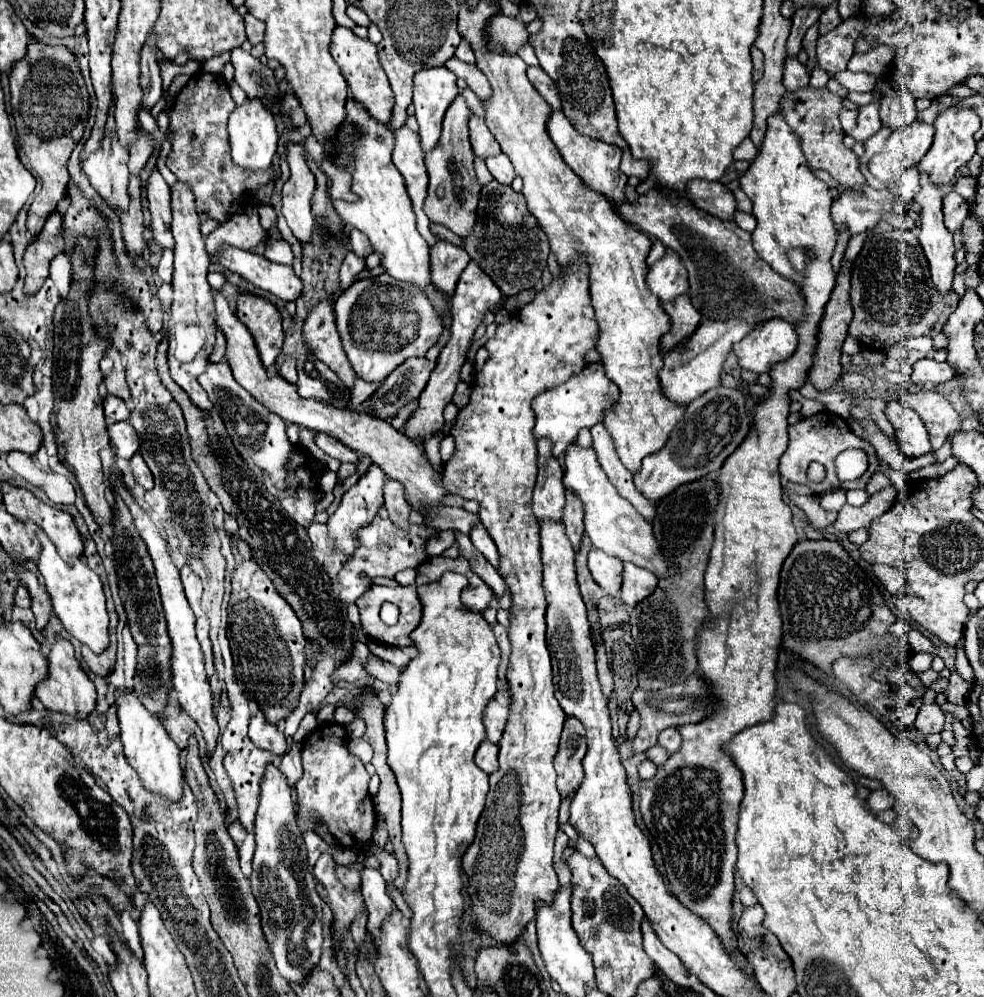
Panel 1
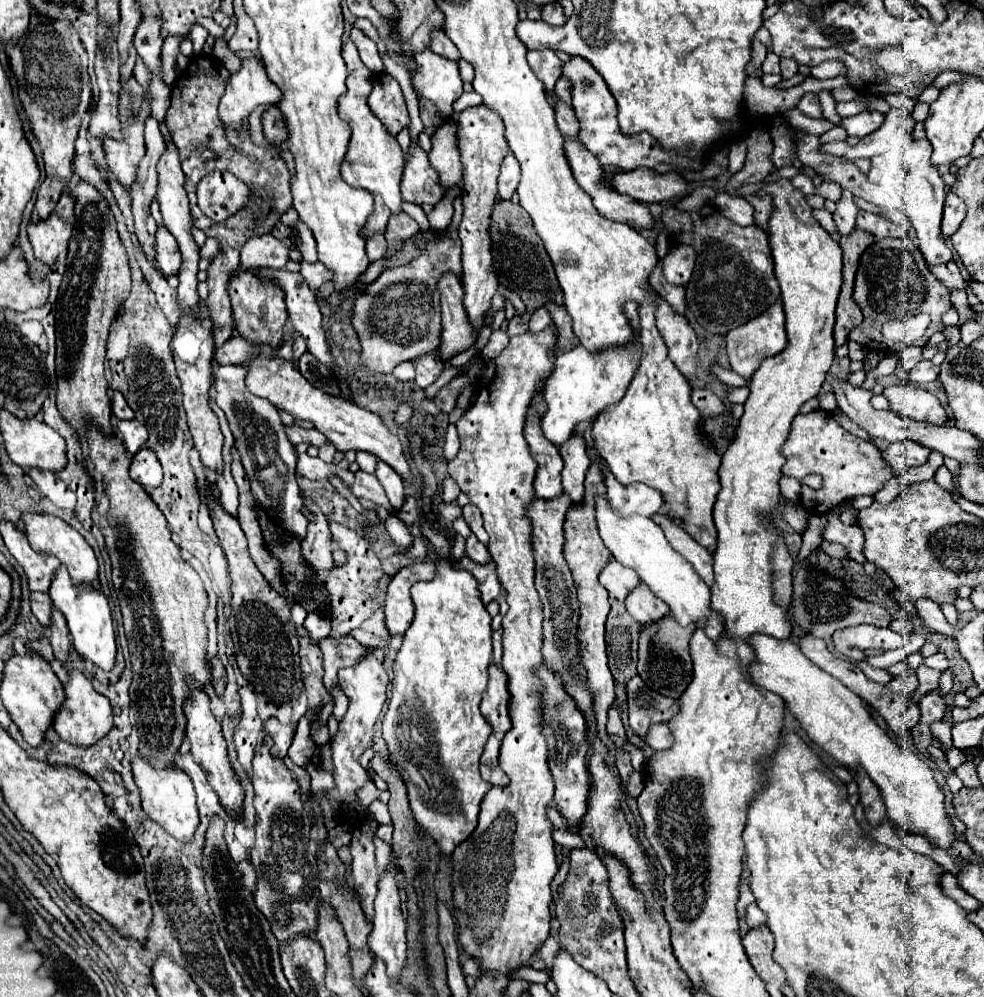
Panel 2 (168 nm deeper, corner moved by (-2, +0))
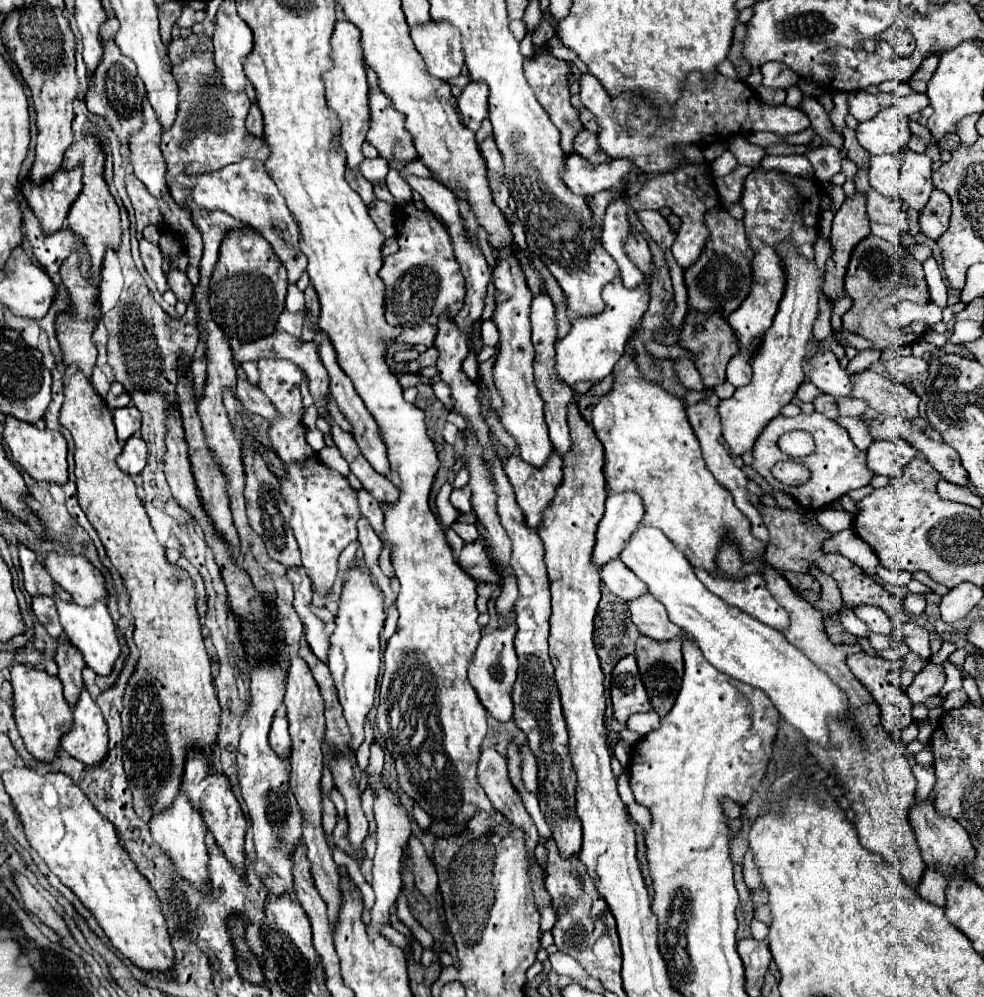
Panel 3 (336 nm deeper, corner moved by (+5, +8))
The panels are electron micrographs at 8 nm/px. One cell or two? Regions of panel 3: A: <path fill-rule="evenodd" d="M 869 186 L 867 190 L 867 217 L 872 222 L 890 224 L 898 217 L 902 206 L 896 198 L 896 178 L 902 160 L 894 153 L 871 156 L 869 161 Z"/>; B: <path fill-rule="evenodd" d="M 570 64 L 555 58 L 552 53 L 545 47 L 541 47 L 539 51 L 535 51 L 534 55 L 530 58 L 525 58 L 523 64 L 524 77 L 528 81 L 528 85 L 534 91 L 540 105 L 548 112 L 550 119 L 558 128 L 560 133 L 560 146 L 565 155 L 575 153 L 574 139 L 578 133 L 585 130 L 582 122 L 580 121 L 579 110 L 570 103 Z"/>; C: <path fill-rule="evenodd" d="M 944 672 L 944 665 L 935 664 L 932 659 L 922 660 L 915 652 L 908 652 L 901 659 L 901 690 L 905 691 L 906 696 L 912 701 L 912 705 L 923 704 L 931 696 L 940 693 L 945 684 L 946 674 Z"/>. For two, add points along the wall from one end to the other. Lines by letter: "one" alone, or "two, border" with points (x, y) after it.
A: two, border (870, 187), (873, 187), (883, 196), (896, 198)
B: one
C: two, border (927, 661), (915, 674), (905, 690)

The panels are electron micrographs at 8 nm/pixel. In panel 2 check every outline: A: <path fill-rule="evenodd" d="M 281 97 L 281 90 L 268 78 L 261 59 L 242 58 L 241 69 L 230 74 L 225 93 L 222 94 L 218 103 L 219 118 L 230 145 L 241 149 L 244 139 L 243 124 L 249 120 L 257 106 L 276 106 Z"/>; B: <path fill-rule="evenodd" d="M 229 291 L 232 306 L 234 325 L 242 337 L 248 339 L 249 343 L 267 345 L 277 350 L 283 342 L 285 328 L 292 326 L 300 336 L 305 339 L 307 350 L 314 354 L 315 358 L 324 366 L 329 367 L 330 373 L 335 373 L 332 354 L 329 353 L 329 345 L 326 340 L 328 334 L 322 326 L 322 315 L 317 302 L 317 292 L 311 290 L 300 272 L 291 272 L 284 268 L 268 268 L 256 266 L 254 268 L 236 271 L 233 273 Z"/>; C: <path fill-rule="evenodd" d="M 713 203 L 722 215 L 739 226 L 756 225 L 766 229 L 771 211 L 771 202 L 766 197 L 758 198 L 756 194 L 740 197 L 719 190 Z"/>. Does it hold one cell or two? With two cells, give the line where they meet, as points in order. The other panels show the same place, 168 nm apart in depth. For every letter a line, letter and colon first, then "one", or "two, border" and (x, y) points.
A: one
B: two, border (250, 270), (262, 280), (275, 284), (282, 291), (289, 323)
C: two, border (745, 197), (744, 199), (753, 209), (755, 224)

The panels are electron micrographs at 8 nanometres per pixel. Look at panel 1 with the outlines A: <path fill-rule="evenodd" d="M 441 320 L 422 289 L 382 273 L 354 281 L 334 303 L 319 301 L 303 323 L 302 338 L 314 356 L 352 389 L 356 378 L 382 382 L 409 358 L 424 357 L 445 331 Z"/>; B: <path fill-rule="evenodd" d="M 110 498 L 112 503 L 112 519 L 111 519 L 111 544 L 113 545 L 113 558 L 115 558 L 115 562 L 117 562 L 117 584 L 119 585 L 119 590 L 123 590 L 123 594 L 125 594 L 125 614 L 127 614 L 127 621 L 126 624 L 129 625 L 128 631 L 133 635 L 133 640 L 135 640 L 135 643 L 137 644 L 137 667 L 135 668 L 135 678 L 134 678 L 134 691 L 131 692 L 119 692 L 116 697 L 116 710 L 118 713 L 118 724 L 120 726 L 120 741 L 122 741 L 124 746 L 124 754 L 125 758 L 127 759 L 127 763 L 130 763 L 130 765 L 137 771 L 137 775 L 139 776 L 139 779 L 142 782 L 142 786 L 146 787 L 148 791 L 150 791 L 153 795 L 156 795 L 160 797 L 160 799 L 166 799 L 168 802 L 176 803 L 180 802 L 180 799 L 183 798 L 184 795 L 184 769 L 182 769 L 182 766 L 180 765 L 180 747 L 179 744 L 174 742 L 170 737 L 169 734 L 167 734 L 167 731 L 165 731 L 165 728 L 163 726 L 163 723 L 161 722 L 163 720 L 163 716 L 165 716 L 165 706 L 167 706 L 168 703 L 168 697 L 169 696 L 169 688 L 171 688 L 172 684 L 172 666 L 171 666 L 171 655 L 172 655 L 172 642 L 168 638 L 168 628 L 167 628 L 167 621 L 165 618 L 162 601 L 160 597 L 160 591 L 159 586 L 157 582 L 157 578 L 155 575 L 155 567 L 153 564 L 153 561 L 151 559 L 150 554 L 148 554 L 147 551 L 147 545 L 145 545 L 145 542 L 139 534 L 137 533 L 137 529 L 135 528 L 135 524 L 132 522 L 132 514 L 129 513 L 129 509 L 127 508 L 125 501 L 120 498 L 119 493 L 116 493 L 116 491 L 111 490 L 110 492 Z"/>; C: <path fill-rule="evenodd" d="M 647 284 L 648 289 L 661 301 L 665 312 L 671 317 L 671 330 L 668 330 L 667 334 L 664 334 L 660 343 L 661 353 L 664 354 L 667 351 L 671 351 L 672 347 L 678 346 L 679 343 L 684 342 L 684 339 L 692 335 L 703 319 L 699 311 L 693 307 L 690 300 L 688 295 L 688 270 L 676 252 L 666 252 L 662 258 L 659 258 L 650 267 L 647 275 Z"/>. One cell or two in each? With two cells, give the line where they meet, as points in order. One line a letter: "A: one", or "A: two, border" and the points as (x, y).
A: two, border (332, 303), (335, 326), (340, 343), (356, 377)
B: two, border (134, 691), (140, 702), (160, 721)
C: two, border (687, 293), (680, 294), (672, 300), (661, 302)

